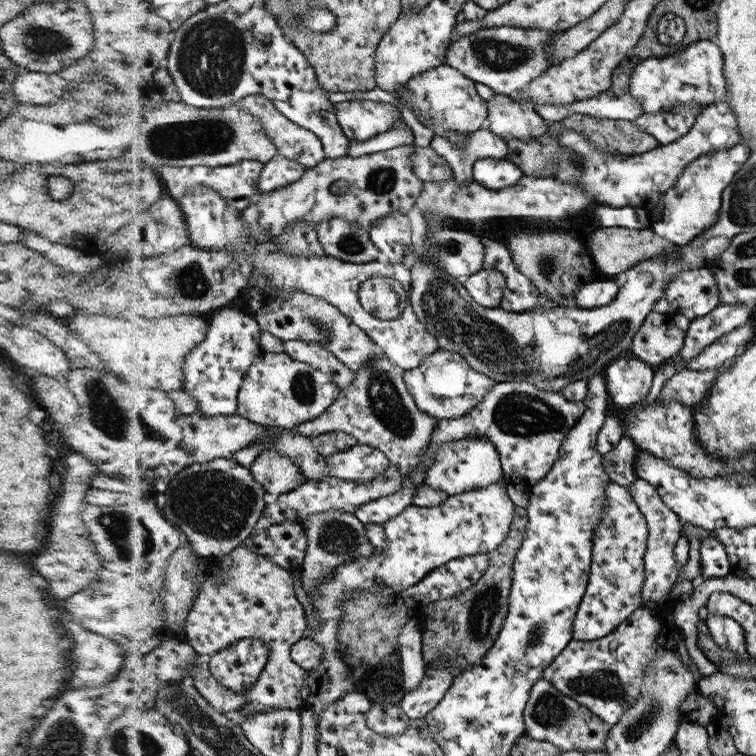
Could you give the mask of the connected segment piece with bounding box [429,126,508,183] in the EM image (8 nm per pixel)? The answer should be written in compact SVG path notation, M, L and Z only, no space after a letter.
M488 126L471 132L462 147L454 145L442 134L435 134L429 146L449 162L459 183L472 183L473 164L477 160L505 159L508 154L506 140L496 136Z

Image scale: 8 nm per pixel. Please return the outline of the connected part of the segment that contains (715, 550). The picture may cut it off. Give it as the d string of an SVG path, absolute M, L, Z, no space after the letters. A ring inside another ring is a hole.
M706 538L701 542L700 560L702 560L702 578L724 578L732 572L728 551L725 544L714 538Z

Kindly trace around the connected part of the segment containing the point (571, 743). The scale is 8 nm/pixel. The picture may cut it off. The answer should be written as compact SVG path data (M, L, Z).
M542 678L533 685L529 702L525 706L525 733L530 739L553 743L562 751L601 752L606 751L612 726L604 722L589 707L570 698L548 679Z

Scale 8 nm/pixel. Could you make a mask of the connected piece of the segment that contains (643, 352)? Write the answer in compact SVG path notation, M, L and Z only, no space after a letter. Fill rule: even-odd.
M652 311L634 336L629 350L657 368L679 354L682 344L685 344L684 332L676 328L676 336L672 336L662 313Z

